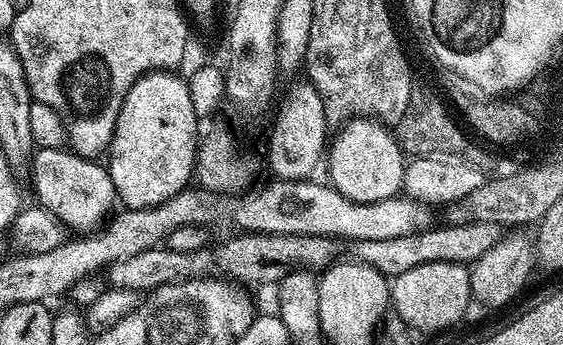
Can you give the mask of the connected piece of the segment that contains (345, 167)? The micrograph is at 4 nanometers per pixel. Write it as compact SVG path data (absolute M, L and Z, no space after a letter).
M356 116L334 131L325 154L325 170L330 185L359 202L375 202L394 198L403 190L405 155L399 139L388 127L374 118Z

